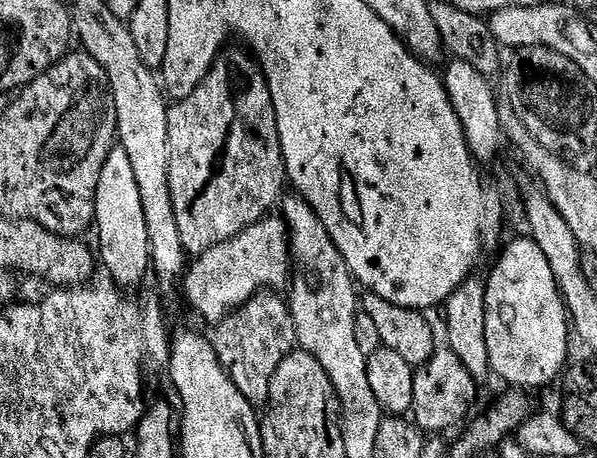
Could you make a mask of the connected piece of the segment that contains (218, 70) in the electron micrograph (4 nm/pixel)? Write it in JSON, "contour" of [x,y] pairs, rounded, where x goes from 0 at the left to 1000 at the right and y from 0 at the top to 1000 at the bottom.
{"contour":[[[410,111],[392,114],[385,131],[367,127],[360,131],[352,148],[350,162],[315,205],[315,214],[286,225],[281,249],[281,319],[285,321],[285,360],[281,362],[281,389],[285,391],[285,421],[291,443],[291,465],[298,478],[298,498],[305,504],[305,528],[312,535],[313,548],[322,555],[337,555],[348,541],[360,541],[365,533],[382,528],[389,517],[399,515],[415,493],[422,493],[432,480],[446,478],[452,454],[474,434],[476,417],[472,408],[481,408],[482,386],[479,380],[479,356],[472,343],[472,321],[469,319],[469,293],[462,275],[462,240],[456,231],[456,205],[446,177],[444,162],[439,159],[439,144],[424,120]]]}

